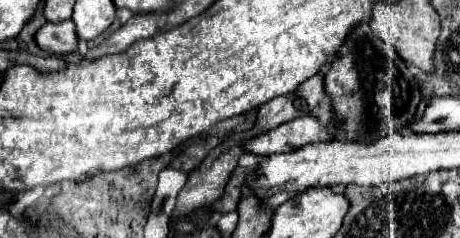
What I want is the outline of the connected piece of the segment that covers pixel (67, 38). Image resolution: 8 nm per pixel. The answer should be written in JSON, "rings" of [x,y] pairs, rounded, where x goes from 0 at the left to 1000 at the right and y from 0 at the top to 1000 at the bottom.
{"rings":[[[157,88],[135,97],[100,97],[78,139],[78,181],[87,206],[104,214],[109,231],[143,231],[170,206],[170,147],[161,130]]]}

